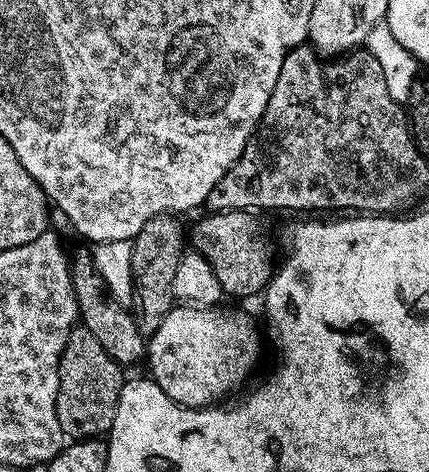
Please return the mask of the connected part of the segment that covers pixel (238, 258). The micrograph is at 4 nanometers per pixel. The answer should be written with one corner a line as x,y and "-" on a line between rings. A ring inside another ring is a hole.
232,211
230,213
208,212
192,229
189,229
189,245
213,267
217,283
230,297
255,297
266,290
271,274
277,268
277,257
271,250
271,241
263,234
254,212

